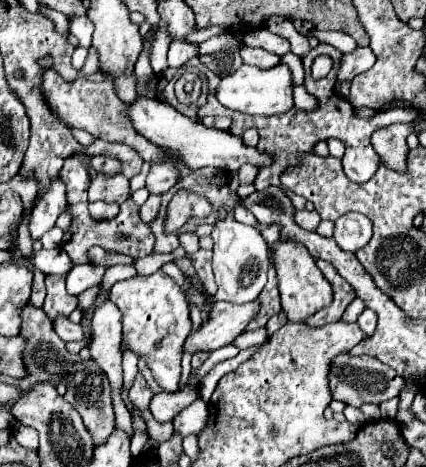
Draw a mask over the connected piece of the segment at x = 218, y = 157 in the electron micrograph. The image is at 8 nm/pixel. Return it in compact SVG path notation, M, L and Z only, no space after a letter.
M137 96L131 104L127 104L125 116L131 120L133 128L139 130L139 134L143 134L147 140L151 140L159 146L165 146L165 150L173 158L179 158L179 160L187 162L187 166L191 166L191 168L211 166L211 168L237 172L245 162L255 164L255 166L271 164L269 156L261 156L255 148L245 146L239 136L235 136L231 132L221 132L221 130L215 130L215 128L207 128L203 124L195 124L187 116L179 114L173 106L169 106L165 102L159 102L155 98Z

